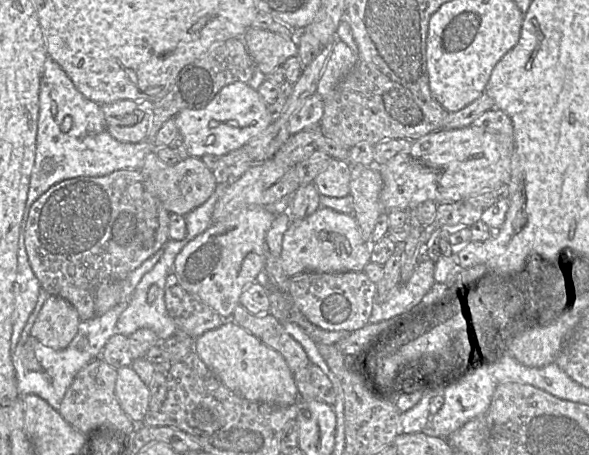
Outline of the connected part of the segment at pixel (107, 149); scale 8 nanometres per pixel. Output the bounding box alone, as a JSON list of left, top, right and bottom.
[27,58,153,208]

